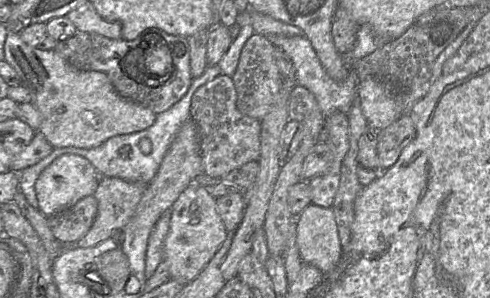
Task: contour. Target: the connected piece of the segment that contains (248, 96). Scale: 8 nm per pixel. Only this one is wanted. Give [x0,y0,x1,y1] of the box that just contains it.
[232,33,283,121]

